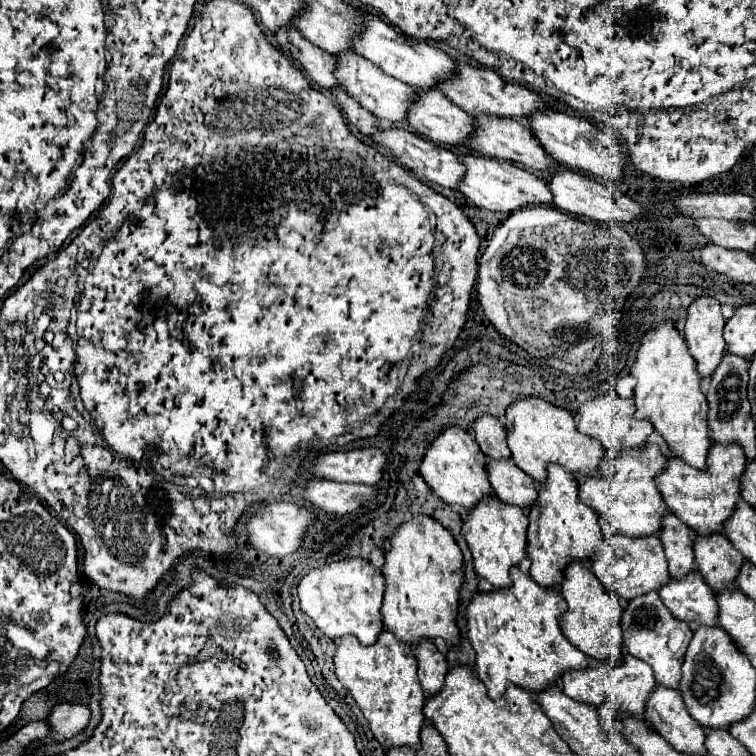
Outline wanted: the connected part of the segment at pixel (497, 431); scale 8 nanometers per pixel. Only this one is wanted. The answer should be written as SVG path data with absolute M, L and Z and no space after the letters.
M483 414L483 416L475 418L473 436L475 436L479 448L489 458L507 458L511 454L507 448L507 440L505 440L505 428L499 422L499 418L495 418L491 414Z

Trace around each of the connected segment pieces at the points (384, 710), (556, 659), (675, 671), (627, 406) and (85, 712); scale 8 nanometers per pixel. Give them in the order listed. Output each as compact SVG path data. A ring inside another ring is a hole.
M387 628L381 630L377 642L371 646L363 646L357 642L357 638L353 638L353 634L347 634L337 644L333 664L339 682L351 692L363 716L367 718L373 736L387 748L405 744L419 750L419 730L425 722L425 694L417 678L413 646L401 642Z
M519 566L511 568L509 588L493 588L491 592L477 590L471 596L465 618L467 638L476 654L473 672L487 686L495 702L501 702L509 682L525 688L534 697L549 686L549 682L557 682L565 670L589 664L589 658L573 648L559 628L559 614L567 610L565 604L559 588L537 584L531 574L521 572Z
M649 592L649 594L643 594L641 598L633 598L633 602L627 602L627 606L623 608L621 626L623 626L625 650L653 668L657 684L667 688L677 688L681 680L681 660L693 634L689 624L681 622L679 618L675 620L673 614L669 614L665 604L661 602L659 594Z
M601 394L601 396L595 396L593 400L583 402L577 408L575 418L577 418L579 432L597 438L605 446L607 458L613 458L623 448L633 448L633 446L645 444L647 436L653 432L653 424L649 424L647 420L637 420L633 414L635 414L635 402L631 398Z
M57 704L49 712L45 722L47 726L51 726L53 734L59 734L61 738L71 738L87 726L89 716L91 712L85 704Z

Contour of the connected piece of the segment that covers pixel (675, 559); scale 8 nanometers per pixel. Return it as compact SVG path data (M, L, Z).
M665 512L661 518L659 540L663 542L665 556L669 560L669 574L673 578L681 578L687 572L695 570L695 556L693 556L693 532L683 526L683 522L675 516Z

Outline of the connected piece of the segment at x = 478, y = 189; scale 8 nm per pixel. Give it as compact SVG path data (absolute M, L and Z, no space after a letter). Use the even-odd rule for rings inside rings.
M461 154L461 164L465 166L465 178L459 182L459 192L475 202L479 208L487 208L493 212L511 214L513 210L519 210L527 204L551 204L551 192L539 176L531 174L525 168L515 166L507 160L497 160L489 156L475 156L475 154Z

